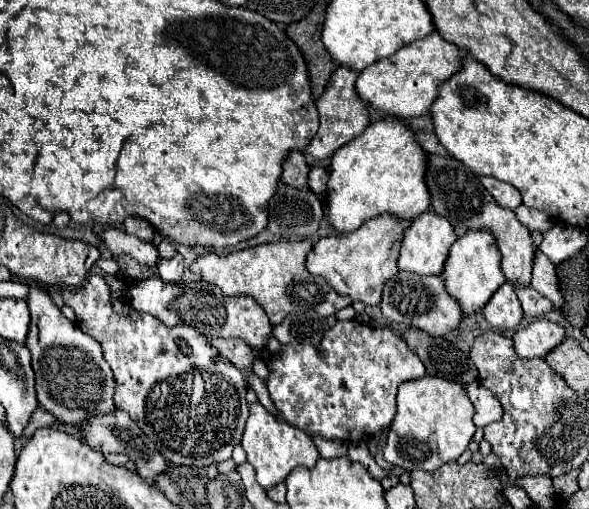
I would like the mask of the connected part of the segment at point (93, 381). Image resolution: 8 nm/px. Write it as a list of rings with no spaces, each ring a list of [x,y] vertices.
[[[31,285],[27,305],[31,311],[31,329],[25,347],[31,351],[39,405],[69,425],[77,425],[87,413],[113,413],[117,409],[113,403],[115,377],[103,359],[101,345],[65,319],[43,289]]]

